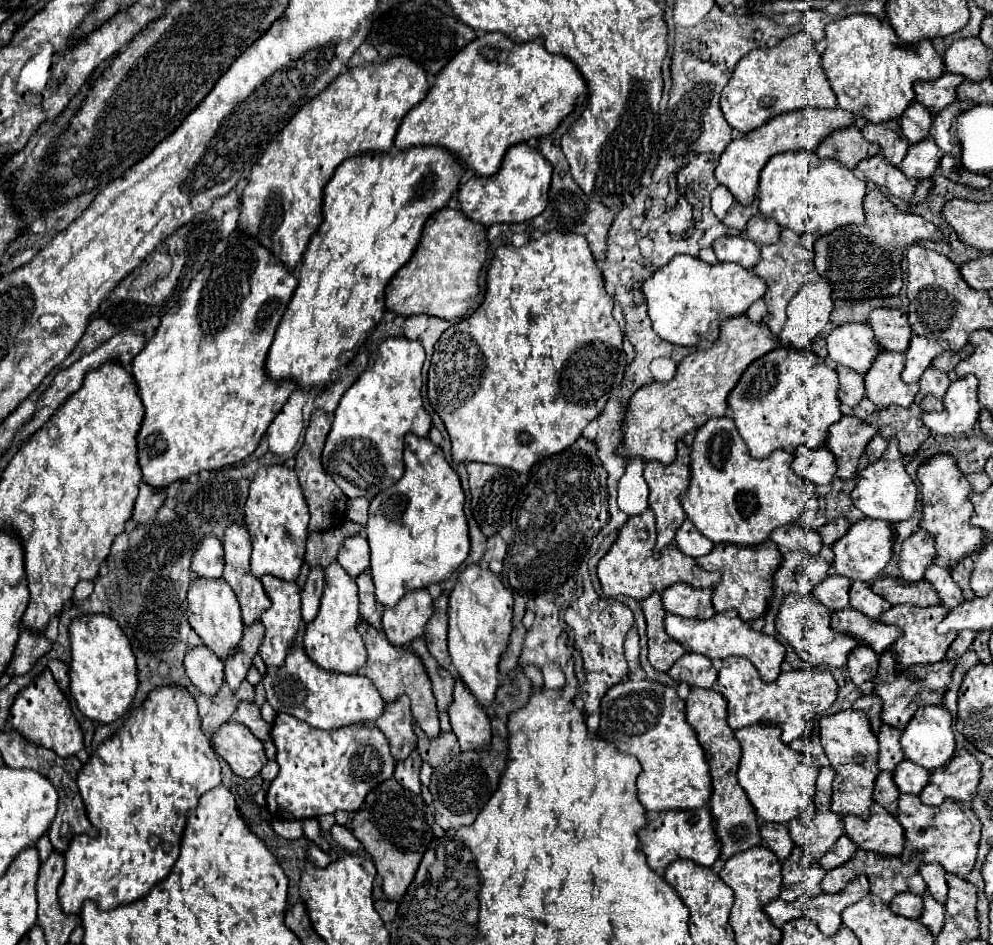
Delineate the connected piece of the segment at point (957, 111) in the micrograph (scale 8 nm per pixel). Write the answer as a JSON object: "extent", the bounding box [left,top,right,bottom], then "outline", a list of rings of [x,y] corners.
{"extent":[931,101,975,157],"outline":[[[955,101],[955,105],[949,105],[947,109],[943,109],[943,113],[937,113],[933,117],[933,127],[931,127],[931,137],[937,143],[937,147],[943,153],[949,153],[953,157],[961,155],[961,145],[959,141],[953,137],[951,127],[953,127],[953,119],[957,119],[961,113],[969,111],[975,103],[973,101]]]}

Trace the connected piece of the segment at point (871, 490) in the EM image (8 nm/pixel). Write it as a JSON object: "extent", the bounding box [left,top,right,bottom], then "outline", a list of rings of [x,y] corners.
{"extent":[851,439,917,523],"outline":[[[891,439],[883,457],[873,463],[867,465],[865,469],[861,469],[857,473],[857,485],[851,491],[851,499],[853,505],[871,519],[883,519],[889,523],[899,523],[905,519],[911,519],[915,513],[915,505],[917,505],[917,487],[913,483],[913,479],[909,477],[909,473],[905,471],[903,459],[901,459],[901,451],[899,451],[899,441]]]}

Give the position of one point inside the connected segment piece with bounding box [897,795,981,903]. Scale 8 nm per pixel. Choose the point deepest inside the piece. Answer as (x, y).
(948, 834)

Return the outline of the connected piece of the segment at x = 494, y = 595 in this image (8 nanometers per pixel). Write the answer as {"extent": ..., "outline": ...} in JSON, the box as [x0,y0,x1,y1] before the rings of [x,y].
{"extent":[449,565,513,707],"outline":[[[469,565],[449,595],[449,655],[459,679],[481,707],[495,701],[499,689],[499,661],[513,631],[513,595],[487,567]]]}

